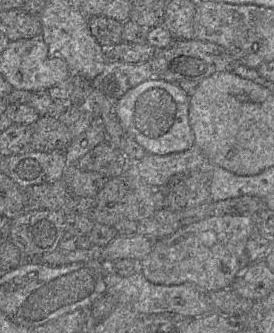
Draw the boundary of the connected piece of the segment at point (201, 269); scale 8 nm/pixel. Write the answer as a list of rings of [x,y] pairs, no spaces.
[[[211,215],[156,240],[151,252],[139,262],[138,270],[154,284],[190,283],[207,292],[228,289],[250,264],[246,244],[255,233],[255,216]]]

